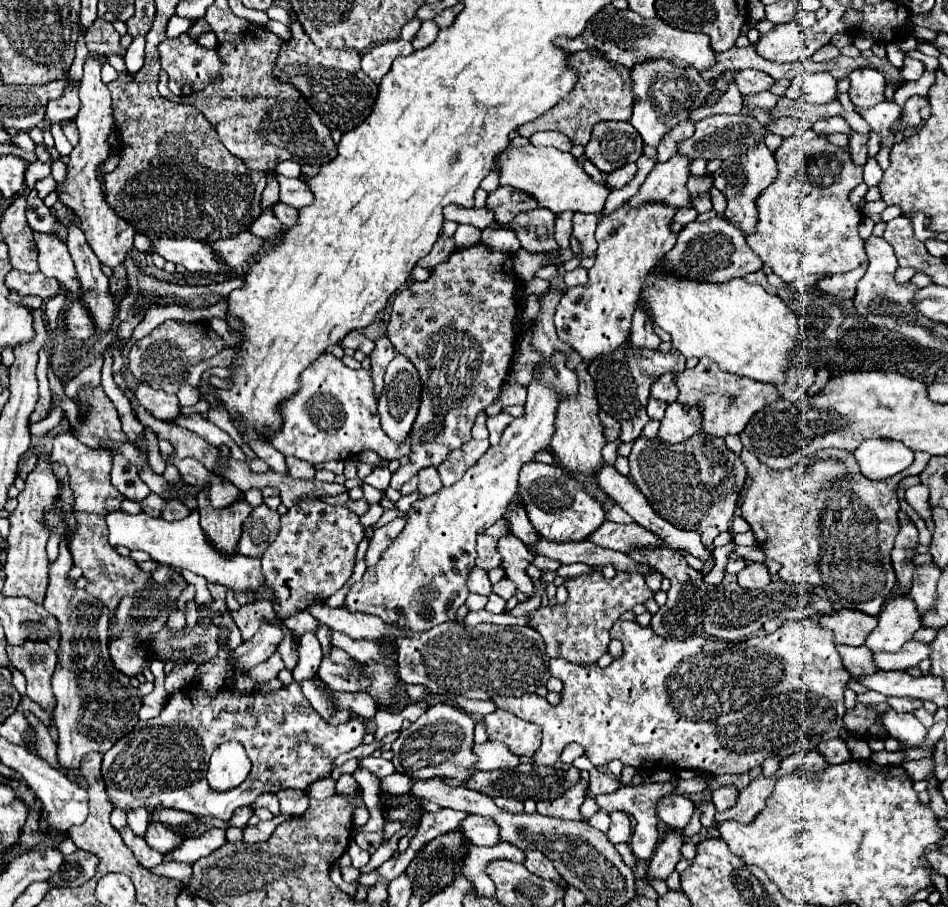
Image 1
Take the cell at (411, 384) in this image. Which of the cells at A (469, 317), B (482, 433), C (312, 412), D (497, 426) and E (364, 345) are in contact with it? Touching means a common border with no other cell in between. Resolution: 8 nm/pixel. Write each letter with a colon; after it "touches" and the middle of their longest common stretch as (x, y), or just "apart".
A: touches (420, 387)
B: apart
C: touches (382, 428)
D: apart
E: apart

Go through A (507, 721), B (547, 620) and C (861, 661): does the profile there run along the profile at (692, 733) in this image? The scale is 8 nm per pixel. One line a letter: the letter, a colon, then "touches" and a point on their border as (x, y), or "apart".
A: touches (526, 721)
B: touches (572, 661)
C: touches (842, 662)

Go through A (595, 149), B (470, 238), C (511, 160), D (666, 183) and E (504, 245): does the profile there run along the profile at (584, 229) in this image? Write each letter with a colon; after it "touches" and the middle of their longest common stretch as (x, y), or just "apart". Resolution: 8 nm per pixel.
A: apart
B: apart
C: touches (586, 212)
D: apart
E: apart

